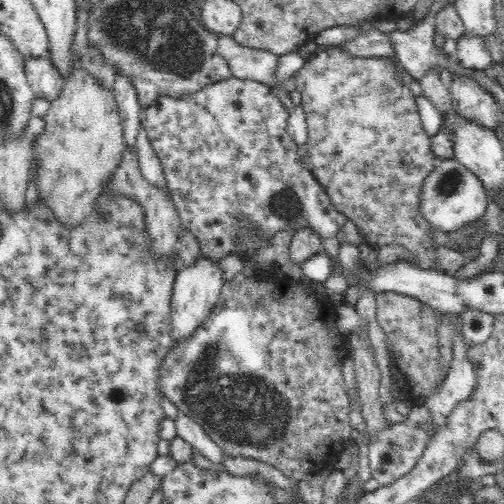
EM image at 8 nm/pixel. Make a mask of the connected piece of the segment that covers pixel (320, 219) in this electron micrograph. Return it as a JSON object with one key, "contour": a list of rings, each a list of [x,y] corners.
{"contour":[[[238,77],[230,78],[230,80],[220,82],[220,84],[206,86],[200,92],[196,92],[193,98],[177,101],[174,98],[161,97],[147,107],[144,126],[148,132],[149,140],[156,154],[159,156],[166,183],[172,189],[172,193],[174,193],[174,201],[176,201],[176,207],[178,207],[182,225],[190,228],[192,233],[196,235],[201,252],[208,253],[208,255],[212,255],[212,257],[220,260],[224,260],[226,256],[233,254],[231,242],[233,241],[233,236],[237,233],[235,232],[235,228],[238,227],[239,229],[239,226],[245,223],[246,219],[250,219],[250,223],[254,223],[254,225],[262,225],[272,235],[280,227],[284,228],[286,225],[294,225],[296,228],[312,225],[322,233],[322,238],[329,238],[336,235],[337,232],[340,232],[348,224],[346,214],[338,210],[338,207],[334,205],[326,189],[318,182],[314,174],[306,168],[304,160],[302,160],[302,153],[300,153],[300,145],[296,144],[294,138],[288,132],[288,118],[290,118],[290,109],[274,89],[271,89],[269,86],[266,86],[266,83],[256,79],[241,79]]]}

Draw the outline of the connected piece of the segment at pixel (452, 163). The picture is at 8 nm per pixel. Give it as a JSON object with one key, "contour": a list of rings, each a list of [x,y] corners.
{"contour":[[[435,158],[432,172],[421,182],[417,198],[417,210],[423,222],[432,231],[452,232],[480,216],[485,209],[485,188],[473,172],[464,168],[456,159]]]}

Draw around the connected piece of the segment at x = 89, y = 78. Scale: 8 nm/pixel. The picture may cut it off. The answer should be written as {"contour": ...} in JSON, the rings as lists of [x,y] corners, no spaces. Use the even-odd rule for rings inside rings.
{"contour":[[[80,64],[65,77],[63,90],[46,112],[45,130],[36,142],[40,195],[68,225],[91,212],[101,186],[114,174],[124,154],[124,125],[113,89]]]}

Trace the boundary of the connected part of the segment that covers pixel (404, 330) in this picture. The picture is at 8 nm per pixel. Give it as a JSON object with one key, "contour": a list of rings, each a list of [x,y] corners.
{"contour":[[[376,288],[377,302],[377,323],[385,332],[390,348],[390,375],[393,378],[397,401],[410,403],[414,408],[426,405],[426,400],[436,394],[448,376],[447,366],[443,356],[443,346],[441,346],[440,326],[434,319],[434,308],[412,295],[400,294],[397,292],[382,292]]]}

